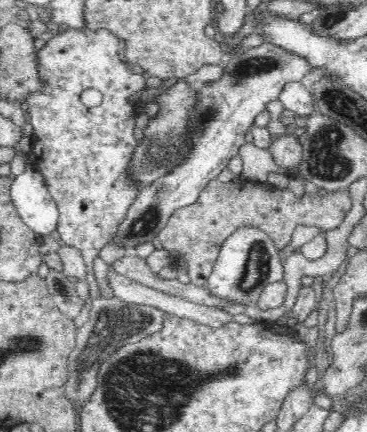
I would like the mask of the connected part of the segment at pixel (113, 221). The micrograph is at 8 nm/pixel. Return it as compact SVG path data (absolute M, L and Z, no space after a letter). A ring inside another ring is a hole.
M83 27L78 30L69 29L65 32L59 33L56 36L46 37L47 44L38 52L39 63L37 68L41 81L45 83L45 87L39 91L39 94L30 95L26 100L28 103L29 123L33 127L33 148L30 150L30 166L43 174L44 185L47 186L47 191L52 195L53 201L57 206L59 212L58 226L56 231L59 233L60 238L66 243L80 250L98 250L103 246L111 243L112 239L116 236L118 225L126 218L127 208L131 202L137 197L140 192L139 187L127 187L128 182L124 181L123 175L127 175L127 166L131 162L129 155L131 155L131 143L135 143L135 121L133 121L133 97L137 99L142 98L143 92L147 90L144 88L146 85L146 75L136 75L131 72L124 64L125 61L121 59L121 52L119 46L119 39L116 39L111 32L106 30L92 31ZM85 89L96 89L102 95L102 101L95 107L85 106L80 103L82 92Z

